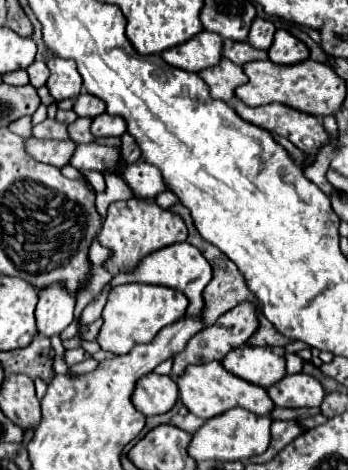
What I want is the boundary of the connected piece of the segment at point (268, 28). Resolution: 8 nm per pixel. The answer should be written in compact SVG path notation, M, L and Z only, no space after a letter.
M255 17L247 35L249 45L257 47L257 49L269 49L273 43L273 33L275 33L275 25L267 19L259 19Z

